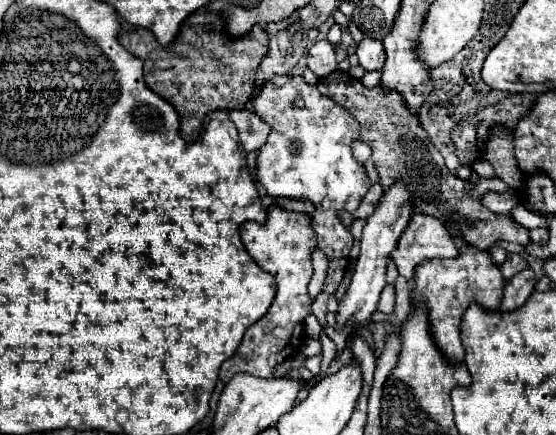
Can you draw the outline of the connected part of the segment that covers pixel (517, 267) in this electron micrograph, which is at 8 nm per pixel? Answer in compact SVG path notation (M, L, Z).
M510 253L510 255L508 255L508 259L500 265L500 271L502 271L504 279L508 281L508 279L512 279L516 273L520 273L520 271L522 271L522 269L526 269L526 267L528 267L528 263L526 263L524 255Z

